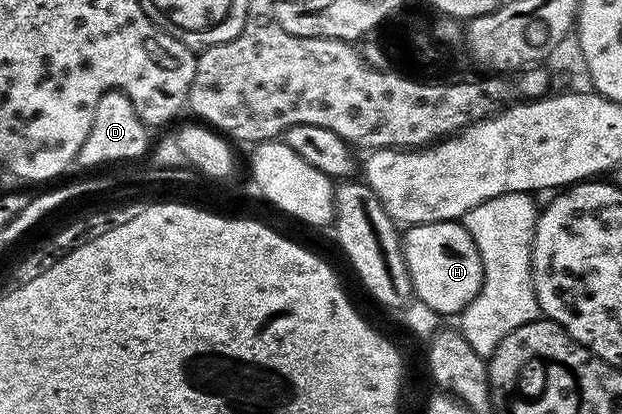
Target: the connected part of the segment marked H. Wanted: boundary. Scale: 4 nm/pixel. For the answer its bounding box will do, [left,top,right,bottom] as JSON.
[402,221,483,315]

